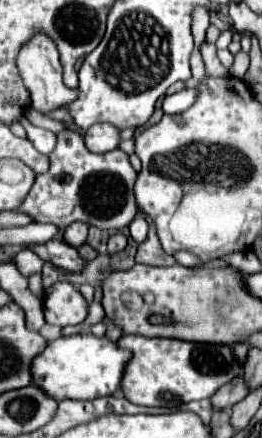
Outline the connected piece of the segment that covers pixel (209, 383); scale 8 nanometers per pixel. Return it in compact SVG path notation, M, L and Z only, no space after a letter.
M123 335L117 345L133 353L123 371L121 389L135 405L179 407L189 401L207 399L241 373L241 365L233 357L229 345L189 343L181 339L151 339L143 335Z

